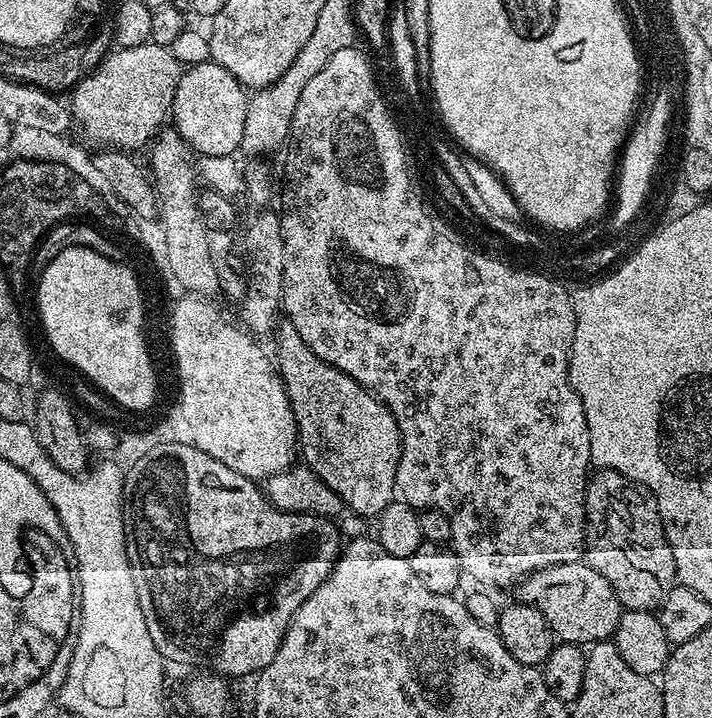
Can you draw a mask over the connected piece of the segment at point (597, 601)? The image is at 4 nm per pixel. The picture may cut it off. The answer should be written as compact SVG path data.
M587 562L559 564L531 572L515 585L515 599L526 606L534 606L546 618L553 637L565 644L591 646L608 642L615 637L622 615L622 605L614 586L598 574Z

